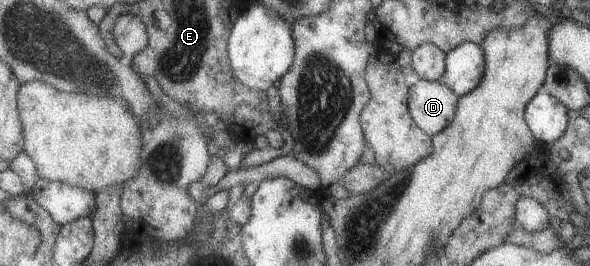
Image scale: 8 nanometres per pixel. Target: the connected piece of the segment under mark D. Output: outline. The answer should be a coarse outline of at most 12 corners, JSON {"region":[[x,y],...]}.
{"region":[[409,82],[408,113],[433,136],[454,119],[456,93],[444,83]]}

